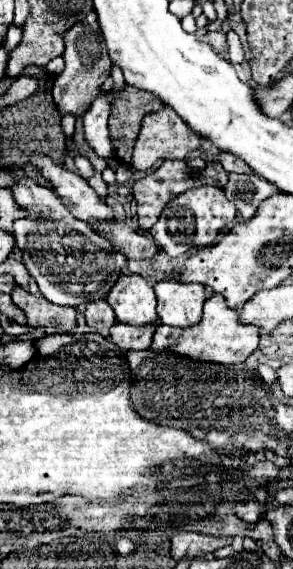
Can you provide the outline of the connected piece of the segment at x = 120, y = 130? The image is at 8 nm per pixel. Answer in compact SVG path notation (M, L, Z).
M126 84L120 92L110 92L108 100L112 100L112 112L108 120L110 136L116 146L118 158L130 166L132 148L140 132L140 122L148 112L160 110L164 106L162 100L156 100L150 92L140 92Z

